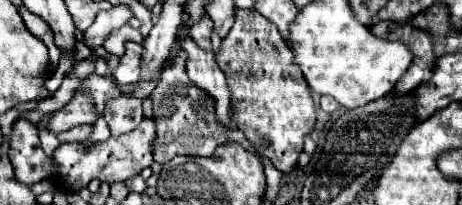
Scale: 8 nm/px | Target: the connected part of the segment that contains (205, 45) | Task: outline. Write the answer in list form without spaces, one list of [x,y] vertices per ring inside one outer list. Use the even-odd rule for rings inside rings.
[[[203,19],[203,23],[195,23],[195,27],[191,27],[191,31],[189,31],[191,39],[193,39],[203,51],[213,51],[213,49],[211,49],[211,39],[209,39],[211,29],[213,29],[211,19]]]

